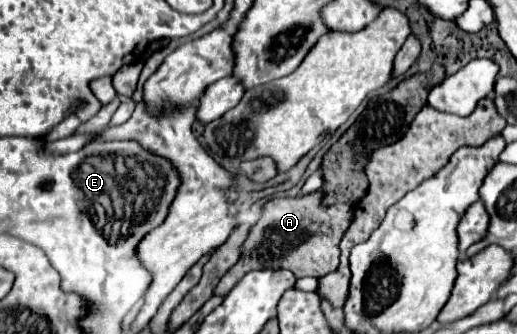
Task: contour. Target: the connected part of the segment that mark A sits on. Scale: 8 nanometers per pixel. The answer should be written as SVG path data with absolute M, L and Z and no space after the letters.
M323 191L299 197L271 199L263 217L251 227L241 259L221 277L215 295L227 295L235 283L253 269L289 269L297 277L323 277L339 265L339 241L349 227L349 211L343 207L321 207Z

